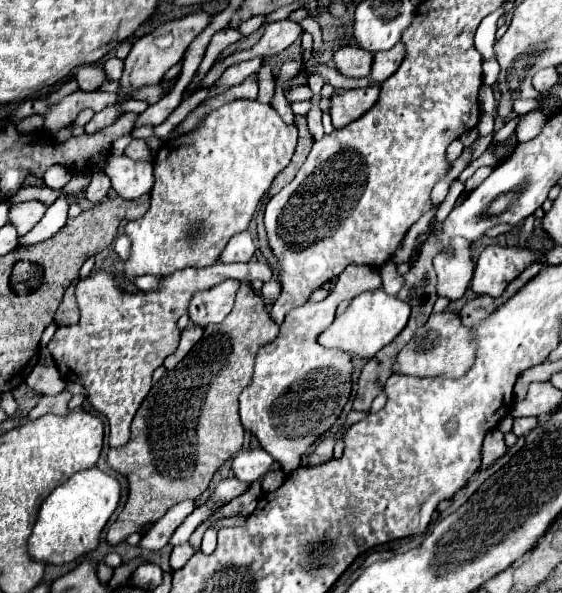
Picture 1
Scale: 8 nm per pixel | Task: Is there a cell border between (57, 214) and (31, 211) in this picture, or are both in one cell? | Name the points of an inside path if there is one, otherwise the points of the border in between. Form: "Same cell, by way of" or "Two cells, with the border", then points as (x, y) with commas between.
Two cells, with the border (20, 237), (26, 236), (36, 226), (36, 224), (39, 223), (39, 221), (45, 215), (45, 212), (47, 212), (48, 207)

